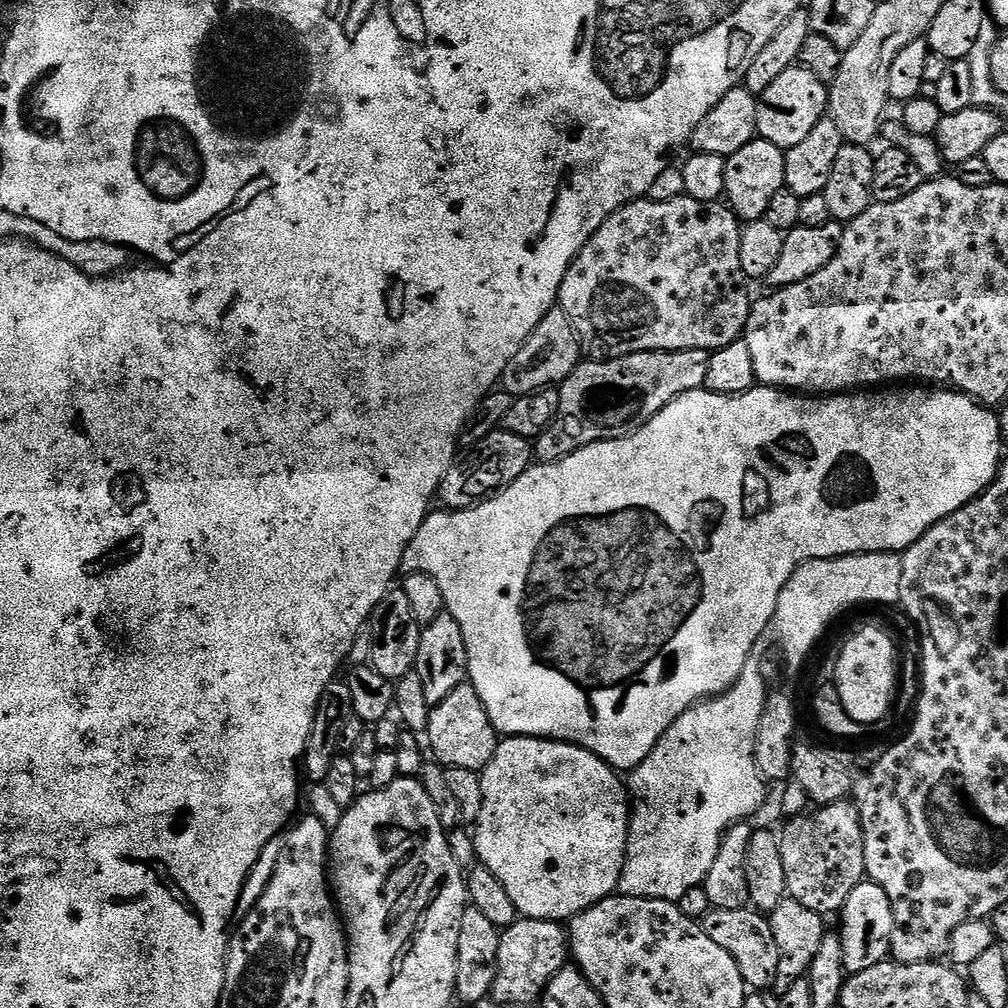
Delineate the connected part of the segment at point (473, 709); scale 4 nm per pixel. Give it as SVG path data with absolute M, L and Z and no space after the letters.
M471 682L460 684L458 690L446 694L442 702L431 705L426 744L430 752L432 747L432 756L444 768L483 773L490 758L494 758L494 750L498 747L498 733L490 722L490 714L486 714L486 706L482 706L482 698L478 698L478 690L474 690Z

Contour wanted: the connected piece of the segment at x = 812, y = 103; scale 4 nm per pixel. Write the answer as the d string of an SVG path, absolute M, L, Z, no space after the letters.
M794 67L786 70L776 81L759 96L756 106L758 122L756 131L759 139L774 142L774 146L790 149L798 146L818 122L825 119L828 110L828 88L817 76L810 74L810 70Z

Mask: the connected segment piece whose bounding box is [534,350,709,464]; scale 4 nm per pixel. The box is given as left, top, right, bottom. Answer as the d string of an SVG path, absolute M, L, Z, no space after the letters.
M702 350L635 352L617 360L598 360L577 364L564 383L559 385L560 401L554 422L534 441L535 459L542 464L553 464L574 454L580 448L597 444L603 440L623 440L625 436L634 434L642 426L646 426L646 422L650 422L650 418L654 418L654 414L658 414L666 406L670 406L670 402L674 402L674 398L704 388L708 357L709 353Z

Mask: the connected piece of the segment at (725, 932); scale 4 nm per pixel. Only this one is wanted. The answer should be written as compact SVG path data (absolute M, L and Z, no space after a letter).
M751 907L738 910L722 910L713 908L704 915L703 921L706 934L710 934L713 942L718 942L734 962L738 962L738 970L742 970L745 985L752 990L772 988L778 974L778 942L774 942L774 930L771 919Z

